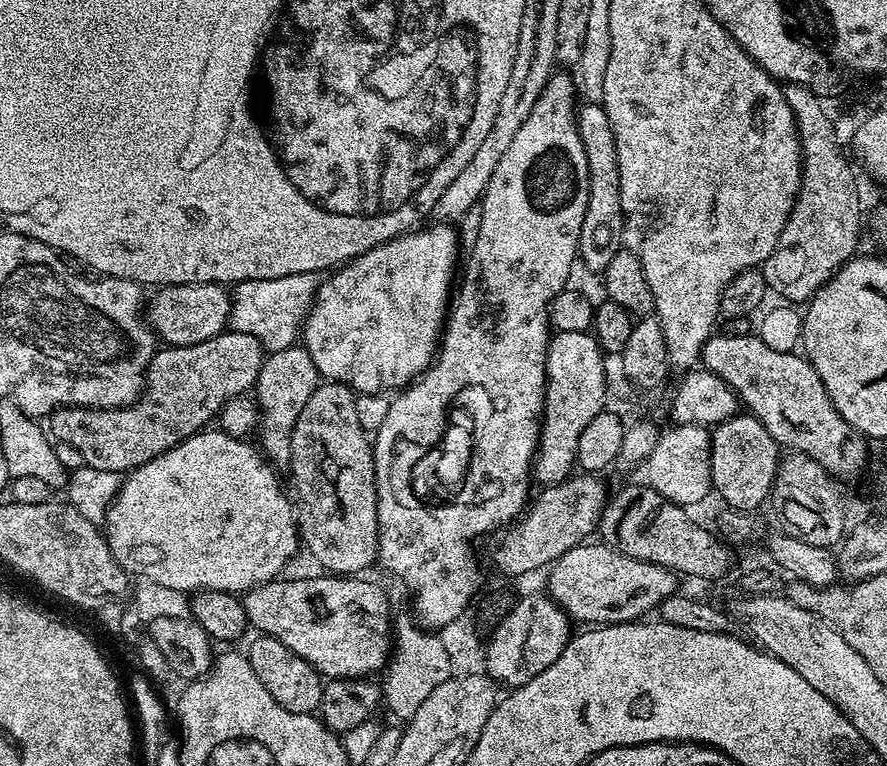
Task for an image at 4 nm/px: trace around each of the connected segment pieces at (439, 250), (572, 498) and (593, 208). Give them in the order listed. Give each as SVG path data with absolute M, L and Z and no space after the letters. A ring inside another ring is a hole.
M451 223L433 225L433 228L417 227L374 246L321 279L316 299L302 325L302 347L310 354L310 362L314 362L317 373L325 381L343 382L357 394L383 393L384 388L400 390L413 383L432 363L450 308L450 293L454 288L452 271L456 268L458 249L458 232ZM352 340L364 340L364 360L357 364L352 357Z
M573 474L561 484L550 484L543 489L544 493L540 497L533 499L524 515L519 520L508 525L499 534L491 537L492 545L488 548L488 556L492 559L492 564L504 576L524 576L527 572L532 572L535 568L547 569L566 550L574 546L585 543L589 539L591 532L597 531L600 516L603 513L604 505L610 497L610 489L603 484L601 477L596 474Z
M581 103L576 109L576 125L578 138L582 138L582 146L586 150L588 167L588 201L586 218L582 218L578 260L590 271L600 274L606 266L610 266L614 254L622 251L624 244L622 178L618 174L618 146L614 142L614 126L610 126L610 118L603 103Z

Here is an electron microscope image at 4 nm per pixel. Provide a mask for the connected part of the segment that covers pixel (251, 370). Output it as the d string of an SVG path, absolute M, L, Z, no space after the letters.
M231 330L190 346L161 347L148 364L144 391L134 403L125 408L57 408L47 417L47 431L53 441L74 446L74 450L82 454L85 465L94 470L119 474L133 472L138 466L150 462L150 458L158 458L158 454L170 450L175 444L182 443L205 426L211 425L208 423L211 420L213 423L224 404L230 402L230 398L251 393L264 365L265 355L264 346L258 338Z

